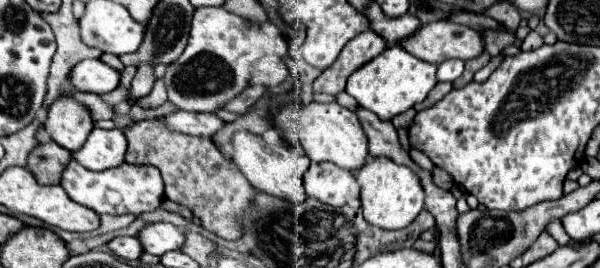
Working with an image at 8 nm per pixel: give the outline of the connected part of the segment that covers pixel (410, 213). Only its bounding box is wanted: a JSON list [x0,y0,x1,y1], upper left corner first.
[355,158,425,230]

